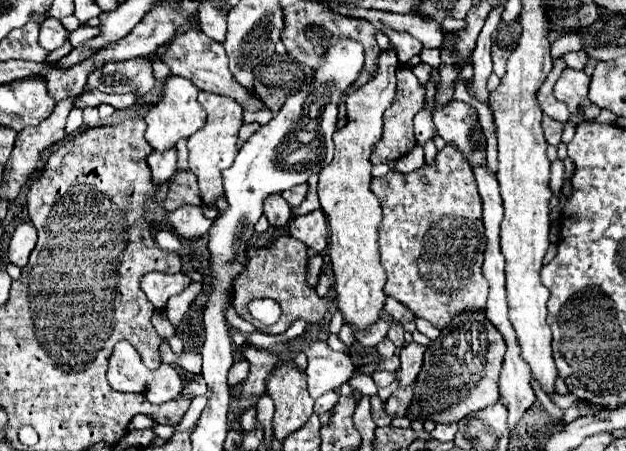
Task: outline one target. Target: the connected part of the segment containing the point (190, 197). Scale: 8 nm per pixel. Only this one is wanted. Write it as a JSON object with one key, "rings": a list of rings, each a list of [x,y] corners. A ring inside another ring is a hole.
{"rings":[[[187,169],[186,171],[177,171],[171,181],[165,183],[167,195],[161,201],[161,207],[165,211],[175,211],[181,205],[195,205],[201,206],[202,199],[197,187],[197,177],[193,175],[193,171]]]}

